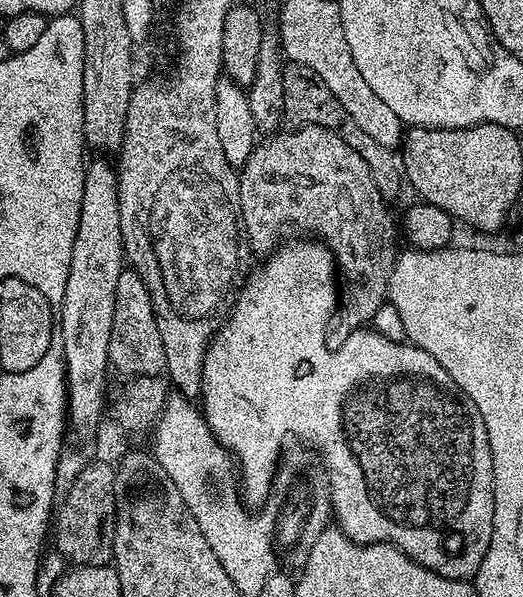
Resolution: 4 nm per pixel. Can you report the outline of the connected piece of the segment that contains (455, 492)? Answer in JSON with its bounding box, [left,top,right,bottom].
[200,239,494,581]

